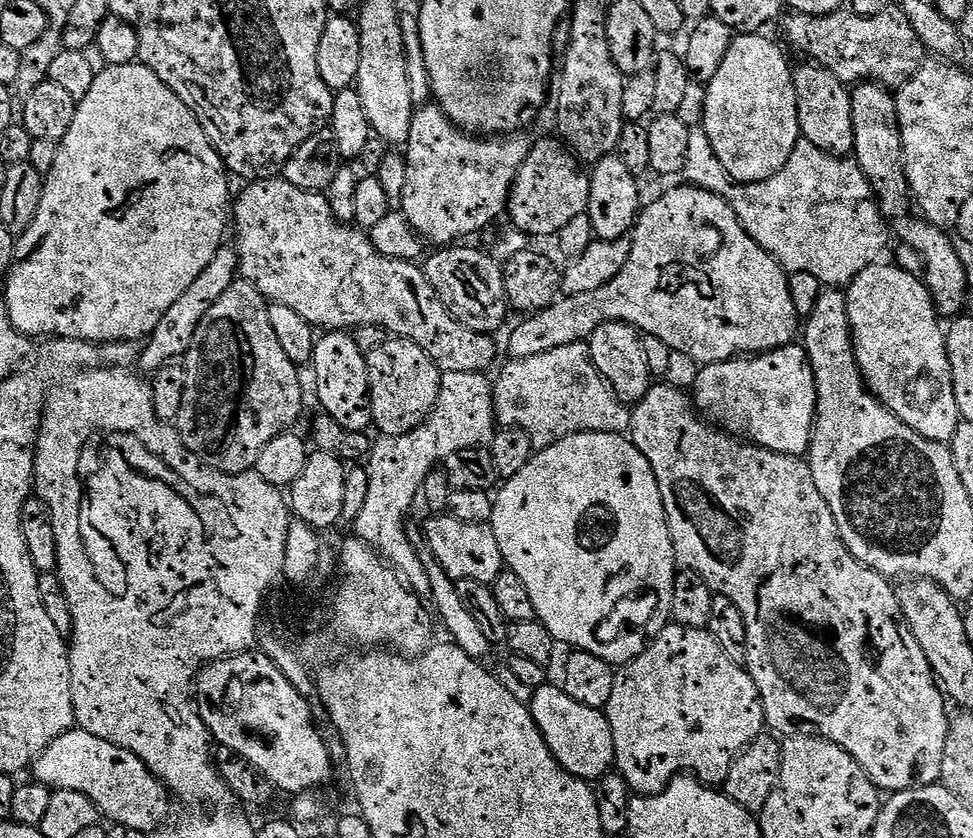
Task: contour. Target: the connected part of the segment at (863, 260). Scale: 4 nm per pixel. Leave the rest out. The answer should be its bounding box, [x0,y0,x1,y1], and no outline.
[682,134,886,286]

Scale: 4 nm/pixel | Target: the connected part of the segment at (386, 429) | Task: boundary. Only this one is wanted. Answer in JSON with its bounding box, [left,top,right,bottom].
[366,338,438,436]

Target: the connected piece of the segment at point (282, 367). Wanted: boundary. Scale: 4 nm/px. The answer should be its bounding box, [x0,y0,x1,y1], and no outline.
[174,278,300,472]

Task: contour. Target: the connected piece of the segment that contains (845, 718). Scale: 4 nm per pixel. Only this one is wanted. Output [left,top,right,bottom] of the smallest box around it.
[630,382,946,794]

